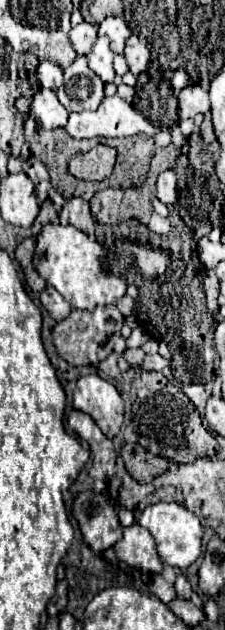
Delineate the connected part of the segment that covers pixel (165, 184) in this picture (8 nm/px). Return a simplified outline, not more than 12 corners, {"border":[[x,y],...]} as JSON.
{"border":[[171,169],[157,177],[157,197],[177,201],[177,179]]}

